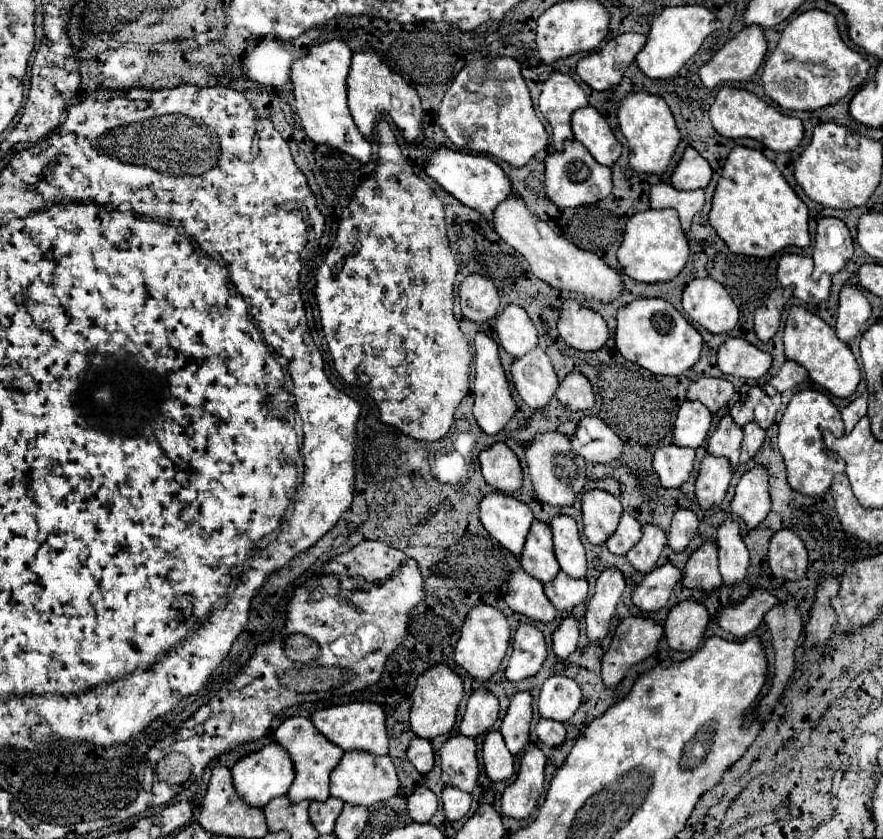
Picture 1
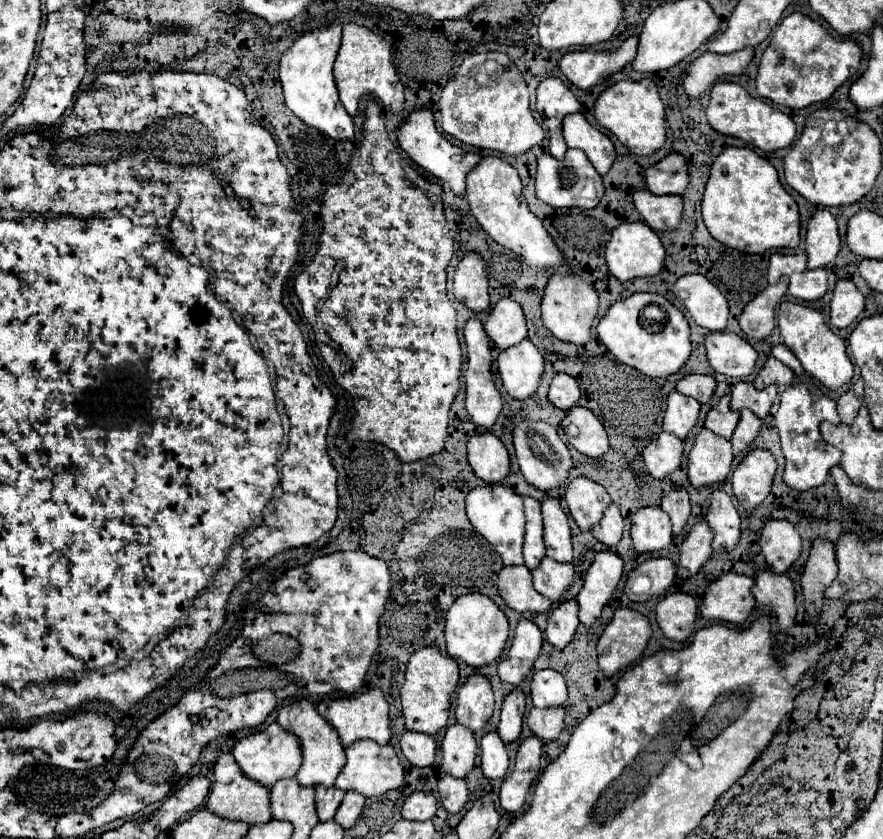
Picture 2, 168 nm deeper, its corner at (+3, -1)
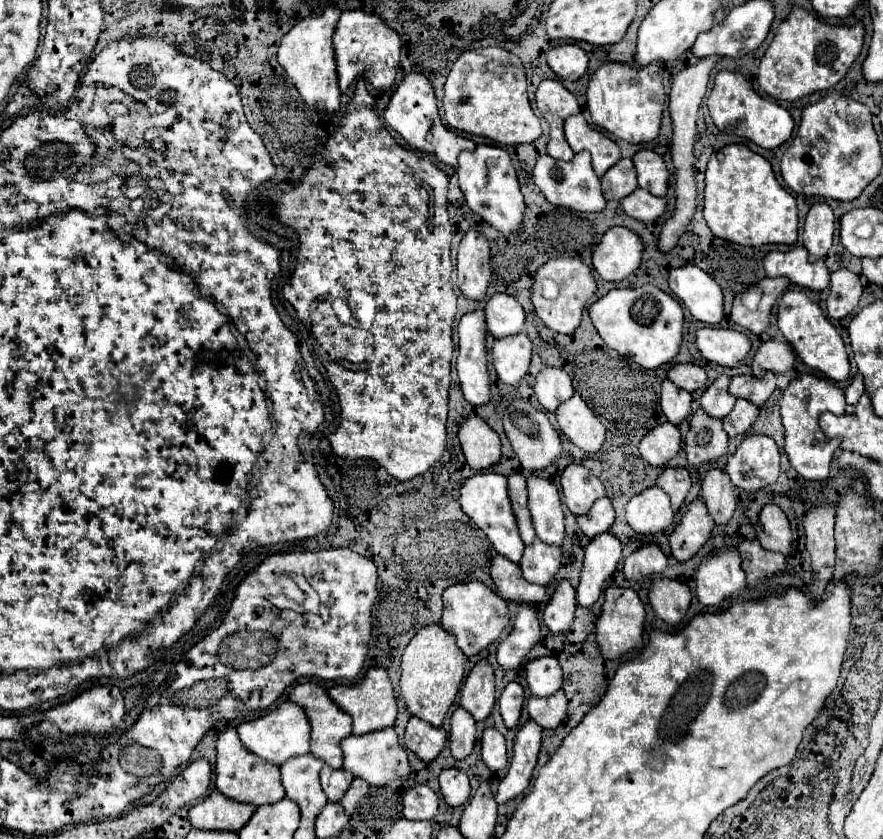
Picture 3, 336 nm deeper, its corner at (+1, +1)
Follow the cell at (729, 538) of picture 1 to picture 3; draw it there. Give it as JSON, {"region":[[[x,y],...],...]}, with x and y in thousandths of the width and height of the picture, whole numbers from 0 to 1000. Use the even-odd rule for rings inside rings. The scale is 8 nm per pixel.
{"region":[[[804,558],[795,570],[795,594],[811,625],[822,625],[834,605],[831,579],[827,567],[815,558]]]}

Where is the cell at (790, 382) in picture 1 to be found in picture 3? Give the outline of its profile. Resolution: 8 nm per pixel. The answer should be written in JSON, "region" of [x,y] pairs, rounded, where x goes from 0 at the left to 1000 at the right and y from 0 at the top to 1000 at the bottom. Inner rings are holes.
{"region":[[[872,403],[865,408],[854,424],[852,431],[852,446],[863,448],[865,443],[890,443],[899,439],[901,422],[897,420],[890,403]]]}

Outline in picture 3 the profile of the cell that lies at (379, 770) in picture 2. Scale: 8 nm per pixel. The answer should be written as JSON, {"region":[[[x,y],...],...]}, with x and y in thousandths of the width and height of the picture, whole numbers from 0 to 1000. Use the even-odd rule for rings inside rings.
{"region":[[[444,865],[437,868],[437,870],[426,870],[426,872],[419,872],[419,875],[410,875],[410,877],[399,875],[399,877],[390,880],[385,889],[387,889],[387,896],[390,896],[390,918],[396,918],[401,925],[412,927],[421,937],[437,937],[439,932],[464,923],[462,899],[453,889],[451,877],[448,877]]]}

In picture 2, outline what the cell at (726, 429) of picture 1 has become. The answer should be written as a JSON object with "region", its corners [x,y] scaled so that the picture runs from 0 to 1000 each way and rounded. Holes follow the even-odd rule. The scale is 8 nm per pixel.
{"region":[[[820,472],[800,496],[800,510],[806,513],[811,520],[827,524],[831,517],[831,510],[836,505],[838,493],[827,489],[827,472]]]}

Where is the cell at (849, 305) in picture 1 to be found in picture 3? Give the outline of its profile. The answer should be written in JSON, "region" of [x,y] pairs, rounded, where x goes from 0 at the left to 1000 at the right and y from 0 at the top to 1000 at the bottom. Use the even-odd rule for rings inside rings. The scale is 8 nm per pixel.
{"region":[[[951,319],[940,327],[940,353],[935,358],[940,379],[960,377],[976,353],[976,338],[972,329],[958,319]]]}

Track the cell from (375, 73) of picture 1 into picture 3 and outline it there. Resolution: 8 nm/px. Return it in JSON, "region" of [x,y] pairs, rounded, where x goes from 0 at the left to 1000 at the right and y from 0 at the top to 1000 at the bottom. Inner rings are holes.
{"region":[[[390,12],[378,38],[378,57],[387,110],[392,110],[394,103],[408,91],[428,107],[439,107],[446,100],[455,50],[453,43],[430,19],[417,17],[412,12]]]}

